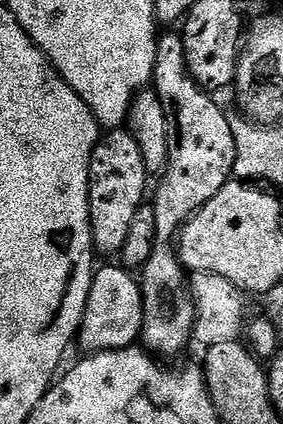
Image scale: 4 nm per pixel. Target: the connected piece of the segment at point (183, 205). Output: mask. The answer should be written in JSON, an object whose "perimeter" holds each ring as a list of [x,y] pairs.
{"perimeter":[[[178,31],[160,35],[155,63],[153,91],[161,98],[169,117],[169,163],[161,173],[163,180],[153,203],[157,214],[157,238],[149,262],[141,269],[143,290],[143,334],[141,344],[156,357],[179,356],[195,335],[195,302],[191,299],[189,276],[176,248],[177,233],[197,209],[221,186],[232,179],[235,171],[235,143],[229,116],[219,109],[214,95],[201,87],[189,70],[187,52]]]}

